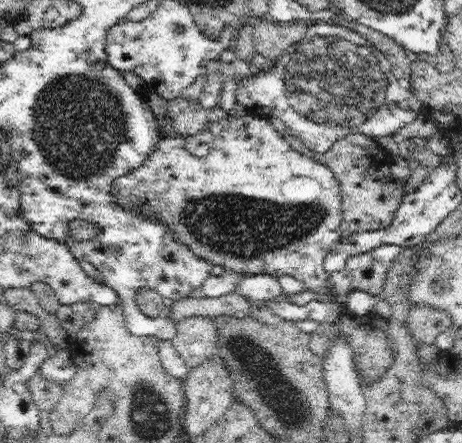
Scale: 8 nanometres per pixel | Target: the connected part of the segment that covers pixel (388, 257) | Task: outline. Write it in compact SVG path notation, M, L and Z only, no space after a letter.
M383 245L372 251L351 257L344 269L335 271L330 277L331 290L345 300L347 293L355 290L369 292L377 298L382 295L383 283L393 263L399 259L403 249L395 245Z

